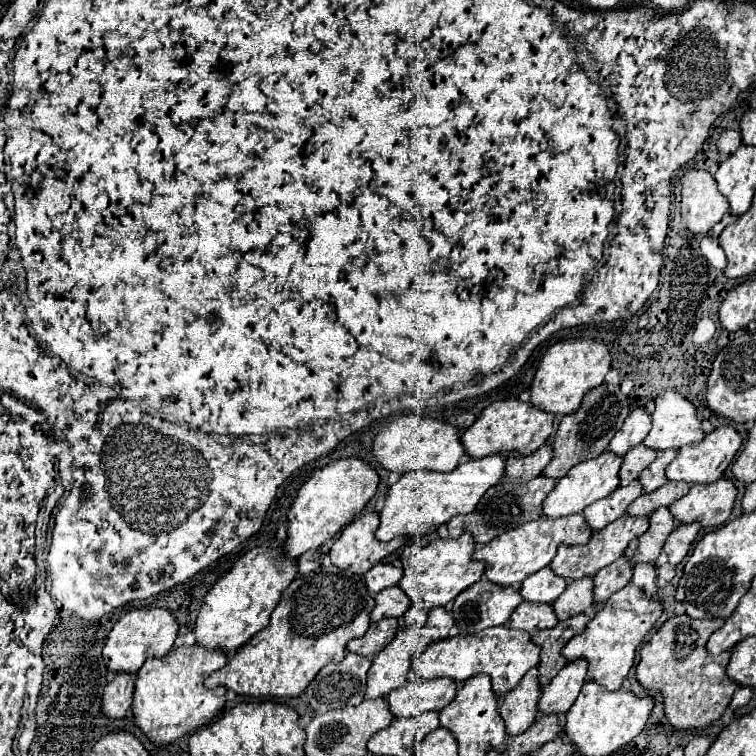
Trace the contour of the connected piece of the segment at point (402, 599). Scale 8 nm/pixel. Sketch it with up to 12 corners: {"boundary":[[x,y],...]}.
{"boundary":[[399,587],[375,595],[371,621],[401,617],[409,597]]}

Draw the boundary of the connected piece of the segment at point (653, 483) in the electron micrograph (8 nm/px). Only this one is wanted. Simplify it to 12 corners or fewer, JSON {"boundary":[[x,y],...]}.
{"boundary":[[677,451],[657,453],[657,459],[639,473],[645,493],[667,483],[665,467]]}

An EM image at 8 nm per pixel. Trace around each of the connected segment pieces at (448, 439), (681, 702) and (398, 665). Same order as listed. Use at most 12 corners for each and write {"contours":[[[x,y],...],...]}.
{"contours":[[[403,415],[371,447],[383,469],[455,469],[459,429]],[[667,619],[635,667],[673,729],[711,725],[737,689],[707,655],[723,621]],[[445,607],[423,627],[409,625],[375,655],[365,699],[387,697],[407,681],[413,659],[453,627]]]}

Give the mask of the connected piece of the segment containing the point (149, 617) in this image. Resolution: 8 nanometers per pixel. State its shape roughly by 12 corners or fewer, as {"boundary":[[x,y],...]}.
{"boundary":[[135,609],[111,629],[103,661],[137,673],[177,639],[167,609]]}

